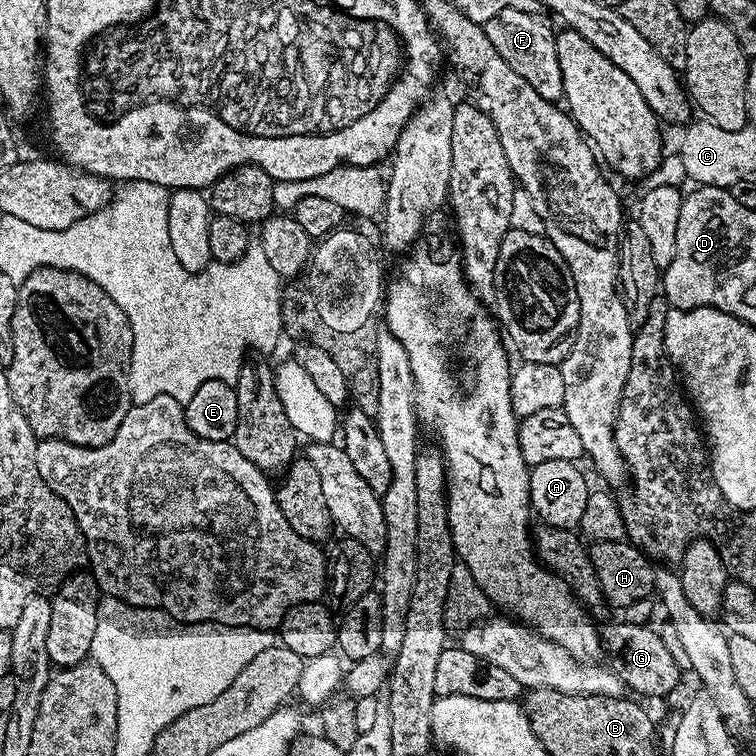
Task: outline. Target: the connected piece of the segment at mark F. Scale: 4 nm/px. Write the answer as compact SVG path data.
M513 8L498 10L498 14L494 14L494 18L490 18L484 24L484 33L486 38L490 38L490 42L494 42L496 53L506 58L506 62L514 66L514 71L522 74L522 78L526 78L526 82L530 82L530 86L534 86L534 90L542 94L542 98L556 102L564 94L562 66L558 66L556 37L553 29L548 29L538 17L539 15L531 12Z

